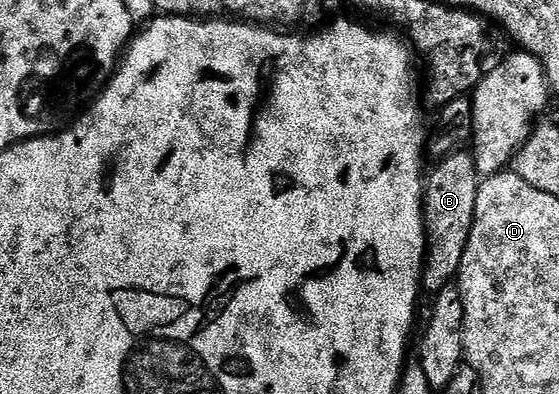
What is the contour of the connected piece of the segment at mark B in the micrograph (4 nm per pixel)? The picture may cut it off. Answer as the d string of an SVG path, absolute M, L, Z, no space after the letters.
M456 150L445 159L438 159L433 173L428 173L423 184L425 210L425 271L423 288L429 294L443 290L454 283L461 269L463 254L471 238L471 226L475 222L475 202L479 198L482 177L477 175L477 164L472 151Z

